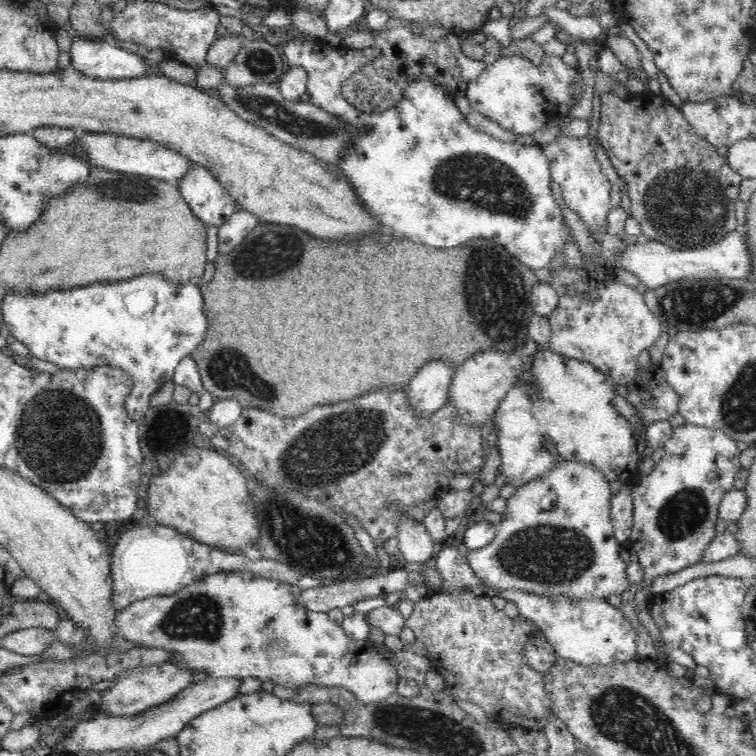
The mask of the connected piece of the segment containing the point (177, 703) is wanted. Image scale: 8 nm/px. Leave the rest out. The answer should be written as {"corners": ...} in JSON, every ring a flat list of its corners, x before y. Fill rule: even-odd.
{"corners":[[207,677,203,681,192,683,188,688,179,692,167,703,159,704,140,714,120,717,120,715,108,715,106,711,96,711,91,719,82,719,72,730,65,735,65,750,68,752,108,752,108,750,142,750,150,749,160,740,175,739,184,726,196,716,224,704,227,700,239,694,238,688,242,680,239,678,214,678]]}

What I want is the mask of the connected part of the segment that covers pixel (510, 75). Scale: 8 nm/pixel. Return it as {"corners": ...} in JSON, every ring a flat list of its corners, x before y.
{"corners":[[546,54,540,66,523,56,496,56,494,62,486,64,476,80,468,83,465,96,472,110,497,122,502,128,518,136,532,135,548,122,556,122,556,108,560,104,572,108,578,104,582,97,582,84,581,73,566,65,560,56]]}

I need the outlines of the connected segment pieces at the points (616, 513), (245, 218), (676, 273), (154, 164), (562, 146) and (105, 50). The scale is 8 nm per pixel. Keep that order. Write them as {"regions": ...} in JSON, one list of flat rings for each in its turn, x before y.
{"regions":[[[628,483,624,484,621,491,611,501,613,534,620,544,630,540,633,526,633,513,632,487]],[[245,210,236,211,218,227,218,255,229,254,261,221]],[[743,229,727,233,723,239,705,248,672,249,656,241,629,245,626,250,618,252,618,266,638,276,638,280,649,289,672,284,678,280,712,280,712,278,746,279,751,273,752,253,748,251]],[[86,132,77,140,86,149,88,162,109,171,144,175,172,182,172,180,179,181,180,178,184,178,184,174,188,172,188,168,192,168,194,163,188,157,170,150,163,144,126,135]],[[564,133,558,134,553,142,542,147,551,168,551,177,560,185,566,207,579,214,589,228,590,234,600,228,607,233,606,216,611,208,610,188,612,184,602,173,590,137,572,138]],[[76,35,69,54,71,65,78,72,100,80,138,78,148,72,142,56,103,40,89,40]]]}

